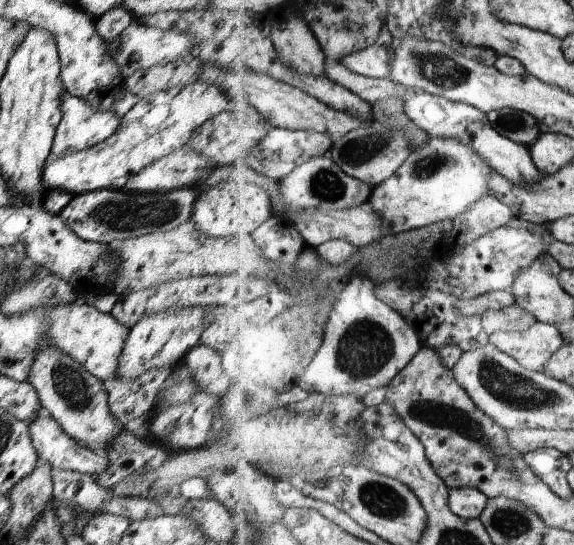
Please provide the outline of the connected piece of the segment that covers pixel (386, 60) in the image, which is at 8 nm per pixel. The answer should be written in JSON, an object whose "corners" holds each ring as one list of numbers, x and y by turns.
{"corners":[[385,27,374,44,360,51,353,51,341,61,356,73,373,78,388,78,395,59,393,43,392,33]]}

